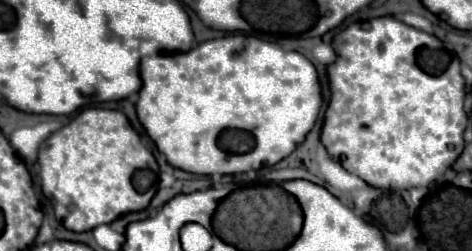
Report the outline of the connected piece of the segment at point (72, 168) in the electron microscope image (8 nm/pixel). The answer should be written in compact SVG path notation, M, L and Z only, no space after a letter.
M87 107L79 111L66 126L62 126L54 134L50 134L40 144L38 164L40 164L42 192L52 202L56 220L72 232L86 232L100 224L110 224L122 214L142 210L148 206L148 198L140 192L148 190L148 192L152 192L152 196L156 192L158 174L152 172L152 170L156 170L156 160L144 148L144 144L140 142L140 136L130 126L128 118L119 110Z

